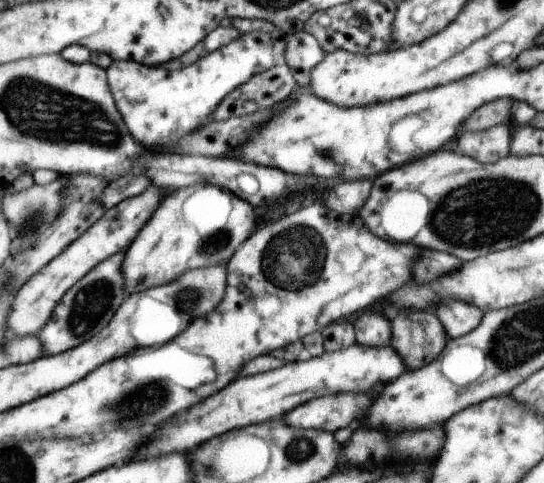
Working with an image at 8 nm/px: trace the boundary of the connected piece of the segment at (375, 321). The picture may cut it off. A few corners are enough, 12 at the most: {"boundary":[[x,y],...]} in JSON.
{"boundary":[[377,313],[361,315],[357,343],[391,345],[391,325]]}

